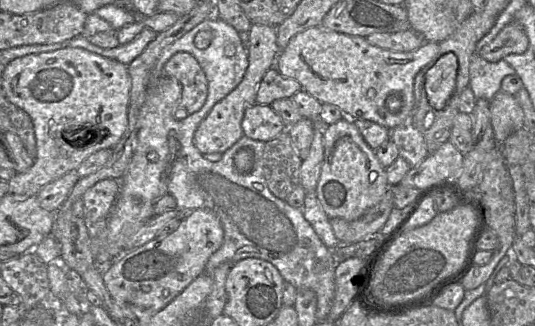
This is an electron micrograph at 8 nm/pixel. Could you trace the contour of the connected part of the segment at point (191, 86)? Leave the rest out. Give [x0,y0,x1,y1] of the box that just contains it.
[162,52,207,120]

